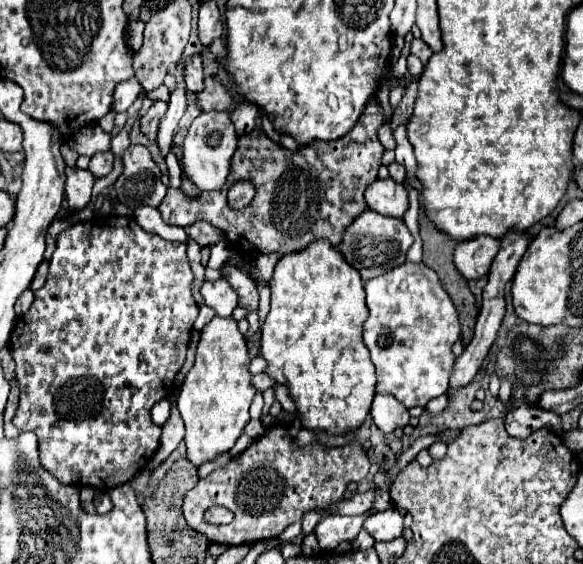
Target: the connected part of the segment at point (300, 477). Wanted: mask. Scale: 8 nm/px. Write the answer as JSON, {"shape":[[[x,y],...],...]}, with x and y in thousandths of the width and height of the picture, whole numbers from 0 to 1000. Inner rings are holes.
{"shape":[[[472,750],[468,757],[461,757],[455,764],[451,775],[437,778],[424,800],[417,800],[413,807],[400,810],[389,824],[369,832],[358,846],[345,849],[314,885],[314,917],[324,931],[324,938],[352,949],[362,963],[383,963],[383,966],[417,966],[424,959],[444,959],[444,956],[468,956],[475,952],[492,931],[516,924],[523,906],[537,906],[537,902],[557,902],[571,892],[578,892],[595,860],[602,853],[619,853],[630,839],[633,839],[633,814],[626,807],[626,800],[619,796],[616,785],[585,793],[585,796],[557,796],[547,785],[537,789],[523,789],[523,793],[509,793],[503,796],[503,782],[496,778],[496,757],[492,754],[479,754]],[[365,895],[379,895],[389,899],[393,906],[400,906],[400,924],[393,931],[358,931],[348,924],[348,910],[352,902],[365,899]]]}

